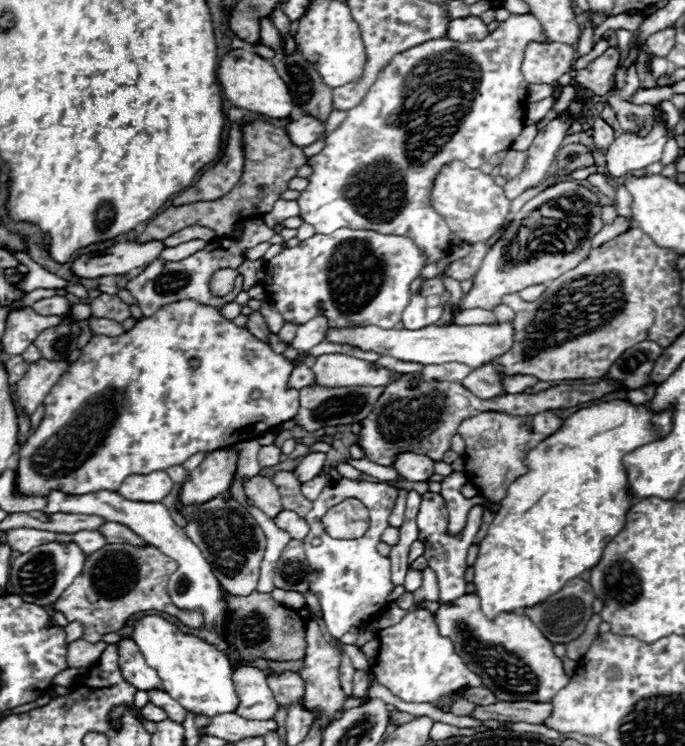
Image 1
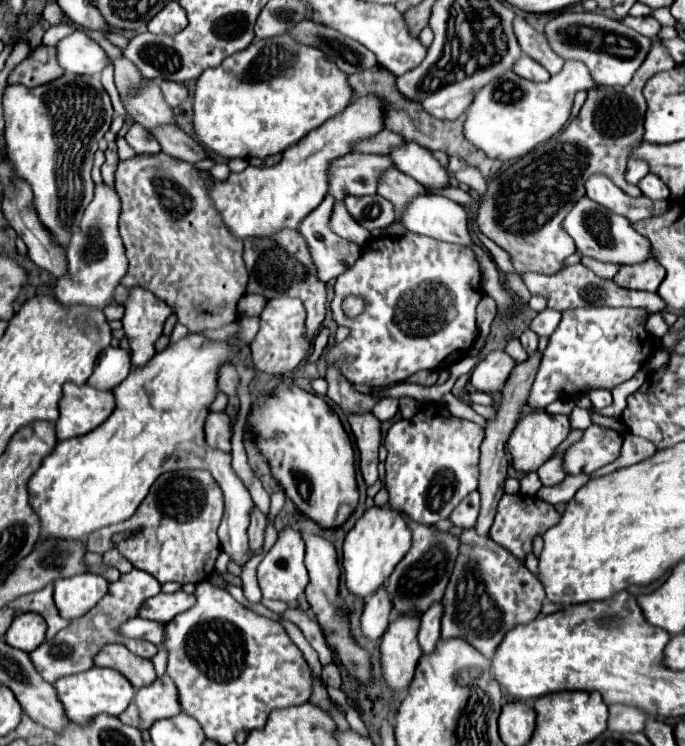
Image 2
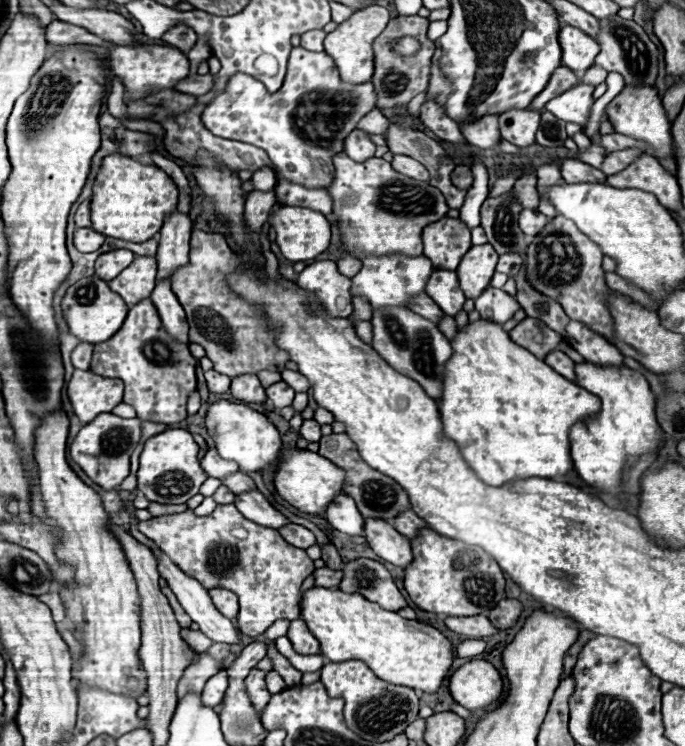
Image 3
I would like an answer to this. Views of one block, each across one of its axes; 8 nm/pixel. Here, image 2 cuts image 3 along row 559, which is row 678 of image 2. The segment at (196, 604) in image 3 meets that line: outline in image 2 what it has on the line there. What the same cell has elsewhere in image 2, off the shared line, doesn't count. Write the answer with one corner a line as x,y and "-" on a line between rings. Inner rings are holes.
164,674
162,678
156,678
152,684
140,688
134,696
134,704
140,712
140,730
148,730
152,722
160,718
170,718
180,714
178,704
178,692
174,682

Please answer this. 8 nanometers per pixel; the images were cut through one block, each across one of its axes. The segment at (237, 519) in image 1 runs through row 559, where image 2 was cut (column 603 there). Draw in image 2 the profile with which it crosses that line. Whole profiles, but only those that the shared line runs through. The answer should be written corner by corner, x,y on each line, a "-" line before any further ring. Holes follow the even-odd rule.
582,196
582,200
574,204
570,214
564,218
562,228
568,236
572,236
582,256
590,256
594,260
612,264
636,264
650,258
648,240
640,236
624,216
608,212
608,208
596,204
594,200
588,200
588,196

